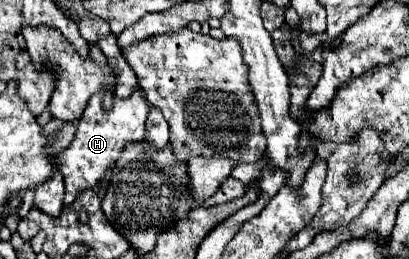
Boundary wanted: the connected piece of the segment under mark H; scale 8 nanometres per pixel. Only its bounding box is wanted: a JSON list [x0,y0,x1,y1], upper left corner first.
[33,87,149,215]

